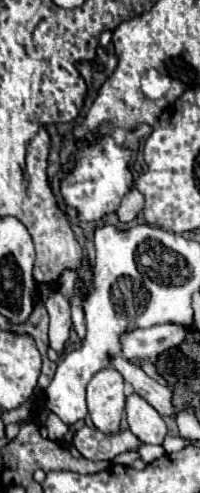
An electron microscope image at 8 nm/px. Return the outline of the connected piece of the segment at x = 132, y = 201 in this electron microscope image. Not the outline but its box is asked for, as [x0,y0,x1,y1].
[119,190,143,222]

